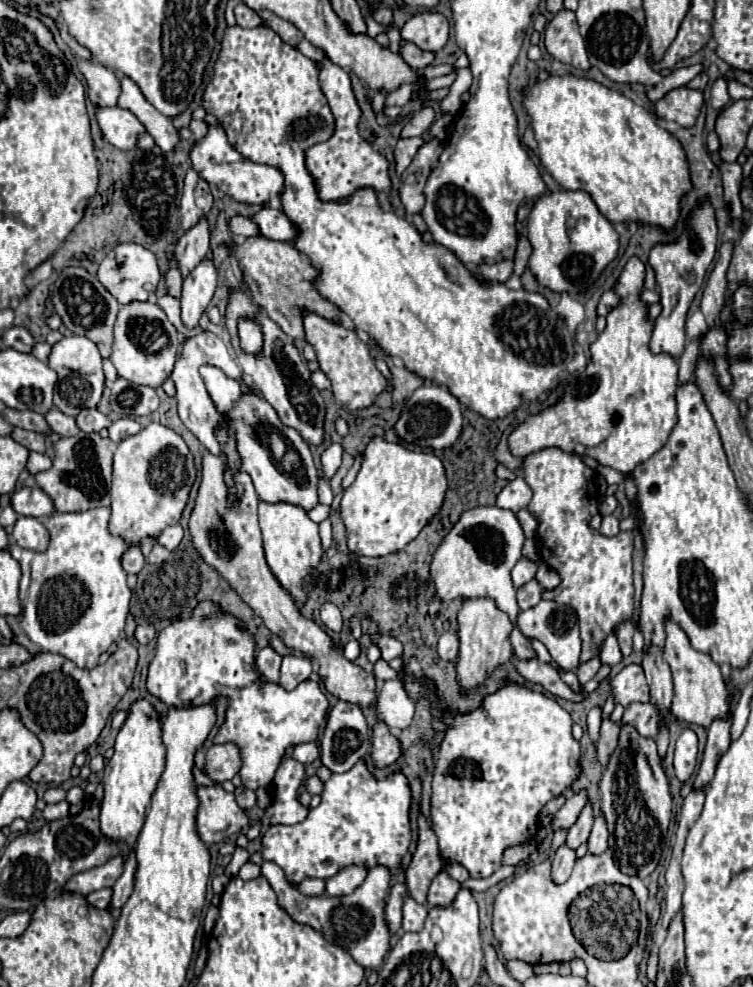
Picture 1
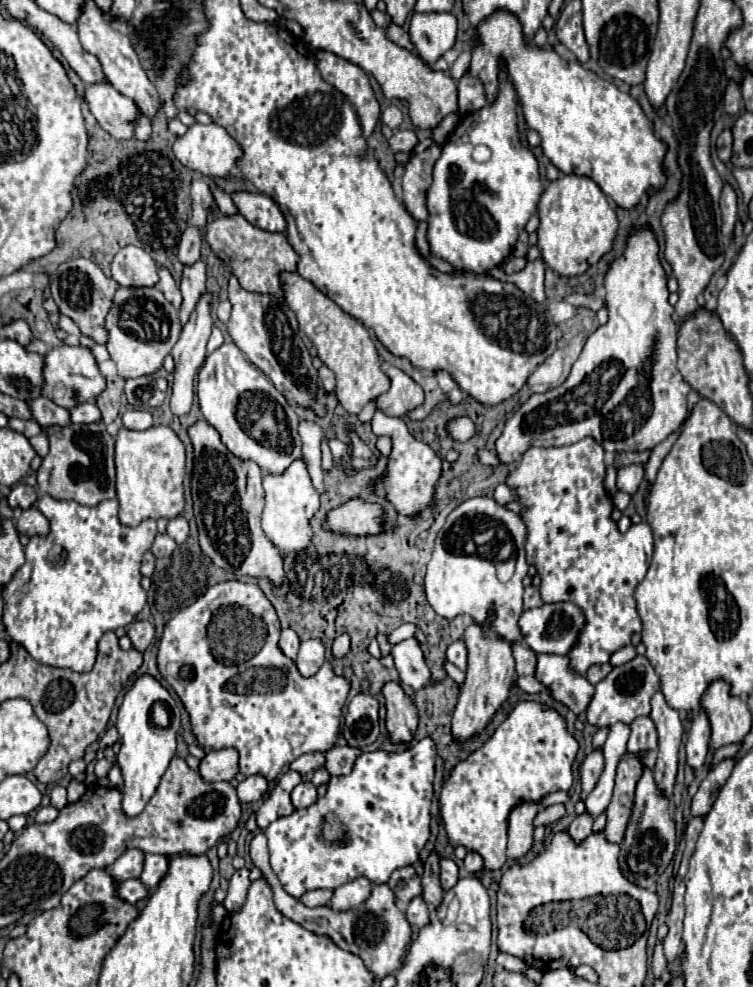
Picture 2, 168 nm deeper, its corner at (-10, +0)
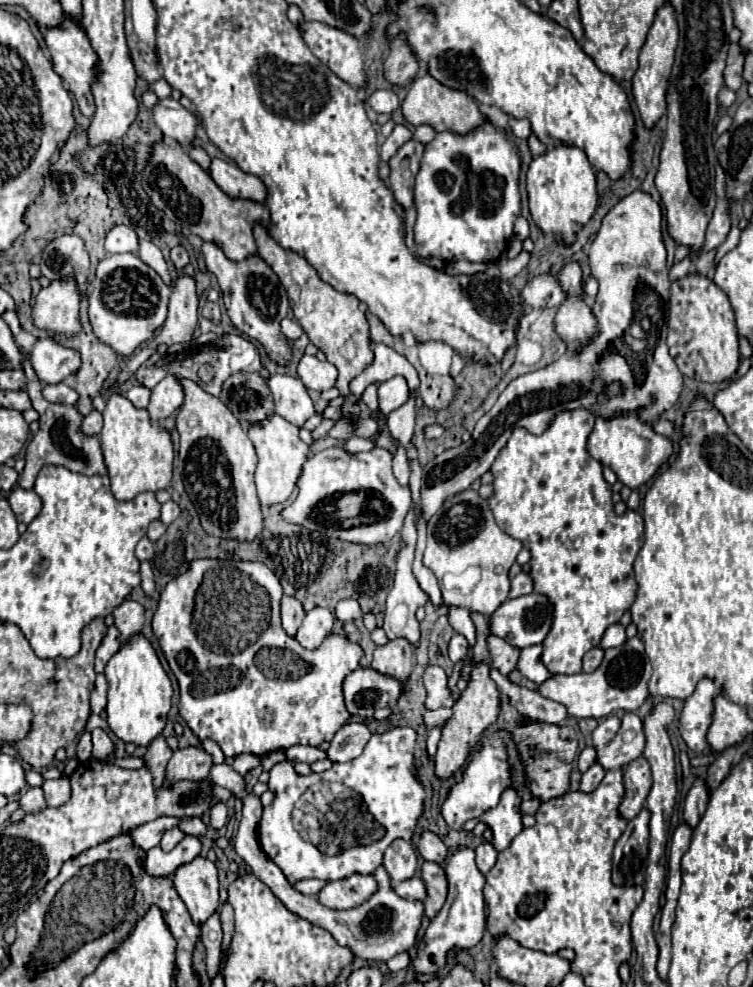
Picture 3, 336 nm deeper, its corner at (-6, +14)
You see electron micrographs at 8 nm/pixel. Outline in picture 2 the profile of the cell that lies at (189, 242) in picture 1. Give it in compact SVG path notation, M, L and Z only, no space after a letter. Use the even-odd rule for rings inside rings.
M197 261L191 267L185 267L183 277L181 277L181 293L183 293L183 303L179 307L179 321L185 325L189 321L189 315L197 307L203 291L205 291L205 263Z

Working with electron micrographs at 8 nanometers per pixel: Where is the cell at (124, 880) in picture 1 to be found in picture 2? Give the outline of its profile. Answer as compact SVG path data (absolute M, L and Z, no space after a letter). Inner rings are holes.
M147 853L145 855L145 867L143 867L143 873L141 873L141 881L149 889L155 889L157 883L167 873L167 869L169 869L169 857L167 855L151 855L151 853Z

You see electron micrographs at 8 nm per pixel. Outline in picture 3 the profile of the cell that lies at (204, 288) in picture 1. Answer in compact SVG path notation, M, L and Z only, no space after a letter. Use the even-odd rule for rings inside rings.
M169 375L159 381L159 385L151 391L151 403L147 407L151 421L157 423L165 417L169 417L175 409L183 405L183 385L181 379L175 375Z

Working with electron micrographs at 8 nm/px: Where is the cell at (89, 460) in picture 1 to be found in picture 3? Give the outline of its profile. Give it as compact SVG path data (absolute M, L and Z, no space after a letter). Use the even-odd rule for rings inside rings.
M25 359L23 363L23 371L29 377L29 387L27 393L31 397L33 409L39 413L39 431L37 435L31 439L31 443L27 445L27 453L25 453L25 471L19 477L19 487L23 489L33 489L37 473L43 465L61 465L67 467L69 471L81 473L81 475L107 475L107 467L105 467L105 459L103 459L103 451L101 451L101 441L99 435L85 435L81 431L81 423L83 423L83 415L73 407L73 405L57 405L57 403L47 403L43 397L43 383L37 379L31 363Z

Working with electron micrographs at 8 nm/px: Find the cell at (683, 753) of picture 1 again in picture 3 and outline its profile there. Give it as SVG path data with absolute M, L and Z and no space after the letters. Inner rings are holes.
M701 679L695 693L685 701L681 717L679 717L679 731L689 749L703 753L707 747L705 733L711 725L713 717L713 699L721 693L715 681Z

